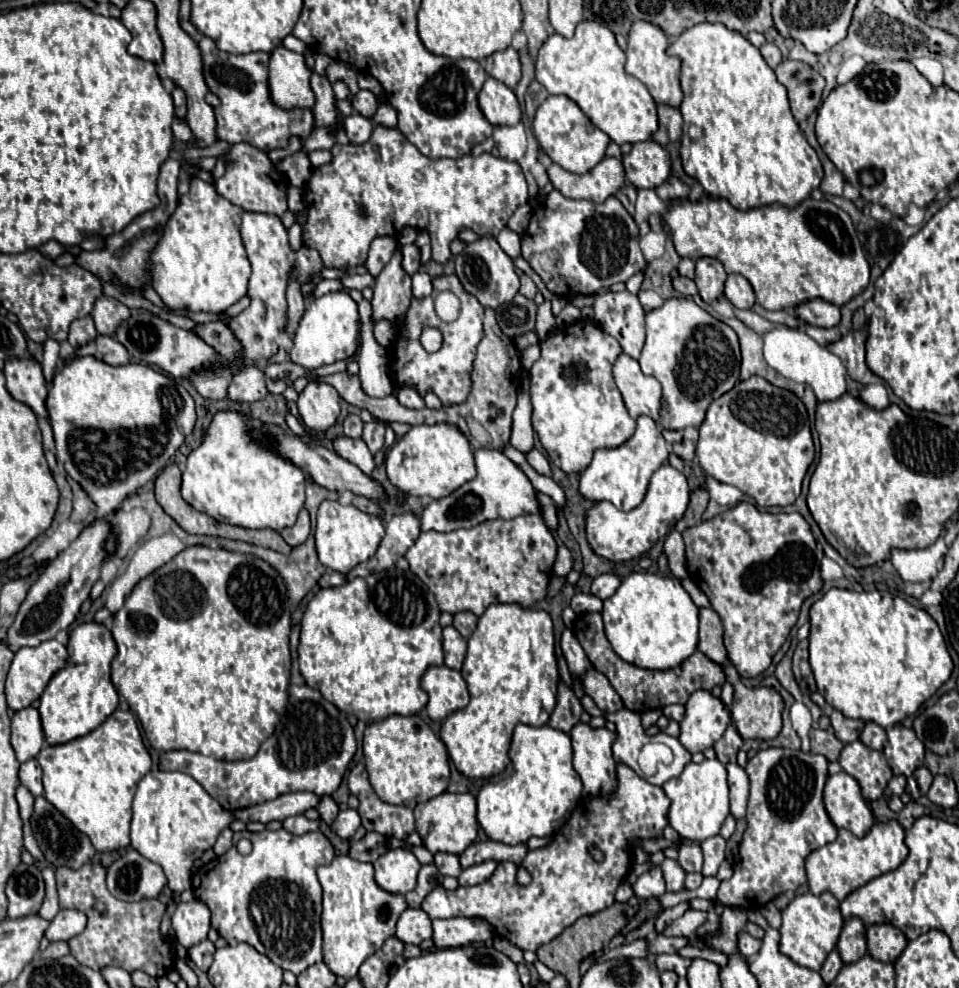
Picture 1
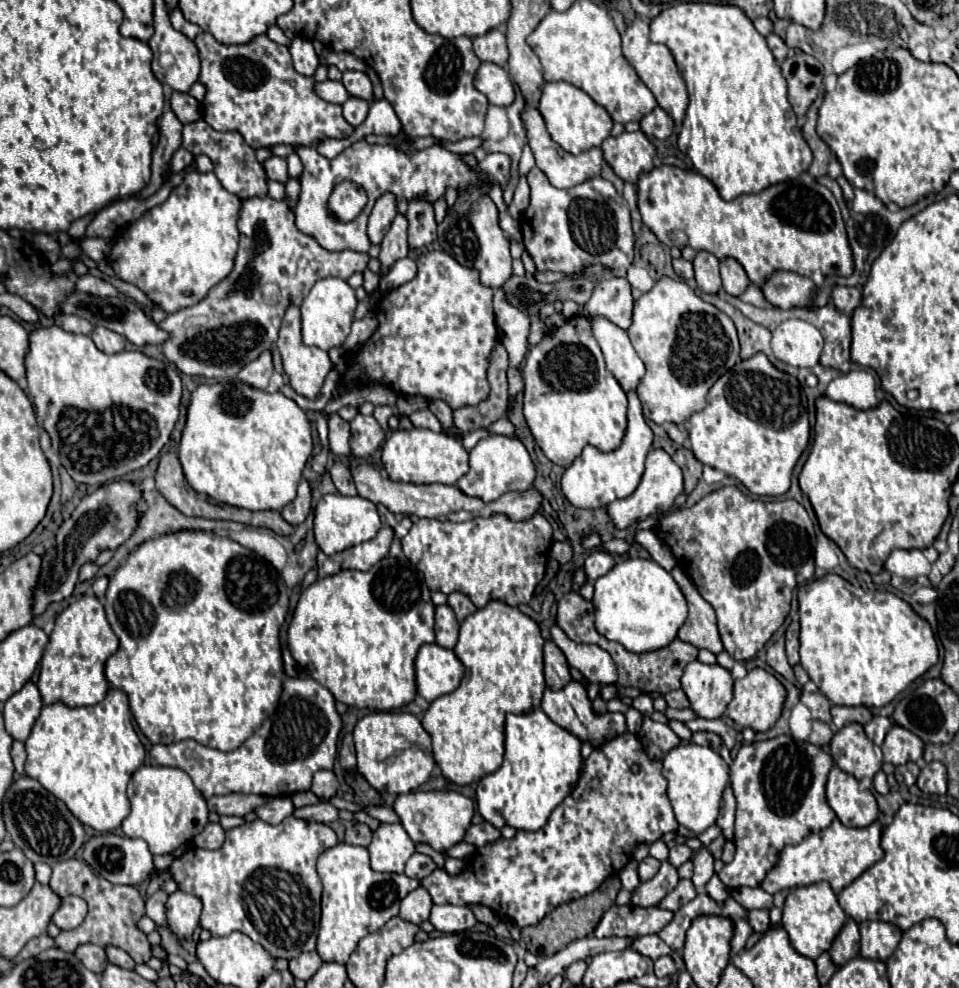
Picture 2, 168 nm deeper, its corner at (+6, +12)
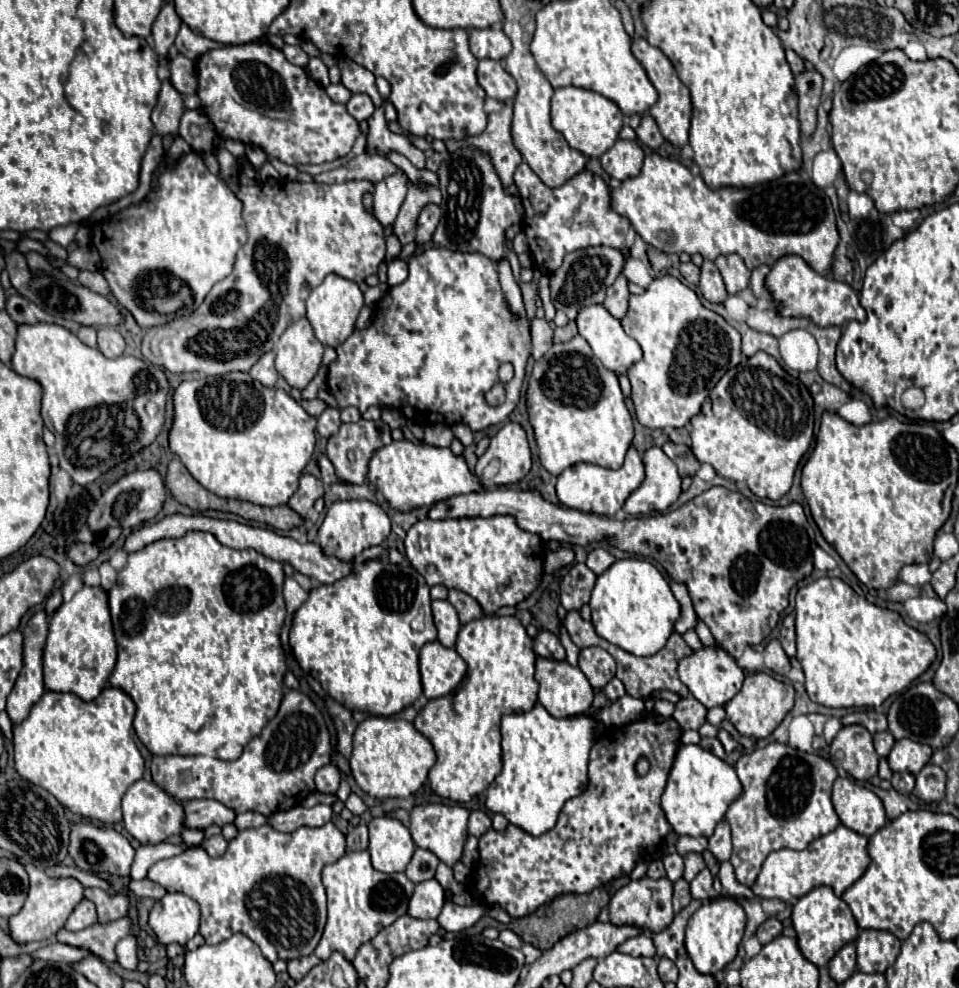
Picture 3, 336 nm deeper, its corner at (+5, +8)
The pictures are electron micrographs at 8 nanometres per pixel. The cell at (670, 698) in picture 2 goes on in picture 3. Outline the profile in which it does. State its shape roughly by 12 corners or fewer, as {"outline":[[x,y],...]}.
{"outline":[[693,696],[681,698],[673,718],[683,730],[699,730],[707,708]]}

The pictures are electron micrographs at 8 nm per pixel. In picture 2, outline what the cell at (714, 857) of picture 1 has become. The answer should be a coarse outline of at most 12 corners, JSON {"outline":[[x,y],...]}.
{"outline":[[706,846],[696,850],[692,882],[696,890],[714,874],[714,858]]}

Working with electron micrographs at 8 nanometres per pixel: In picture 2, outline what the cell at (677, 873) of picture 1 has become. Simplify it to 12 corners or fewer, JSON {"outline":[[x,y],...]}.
{"outline":[[664,860],[652,880],[632,892],[632,904],[656,906],[678,884],[676,868]]}

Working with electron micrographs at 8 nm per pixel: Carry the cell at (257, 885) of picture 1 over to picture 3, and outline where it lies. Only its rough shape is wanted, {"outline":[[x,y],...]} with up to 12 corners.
{"outline":[[327,822],[239,832],[147,878],[201,906],[199,934],[249,936],[269,962],[309,956],[321,870],[345,854]]}

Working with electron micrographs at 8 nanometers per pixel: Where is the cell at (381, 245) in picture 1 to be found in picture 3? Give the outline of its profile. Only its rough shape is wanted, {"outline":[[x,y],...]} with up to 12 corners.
{"outline":[[407,174],[377,182],[373,214],[383,224],[395,222],[407,194]]}

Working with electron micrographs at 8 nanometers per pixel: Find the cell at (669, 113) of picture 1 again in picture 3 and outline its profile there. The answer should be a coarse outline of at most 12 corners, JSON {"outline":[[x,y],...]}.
{"outline":[[649,114],[635,132],[637,140],[649,148],[665,142],[655,120]]}

